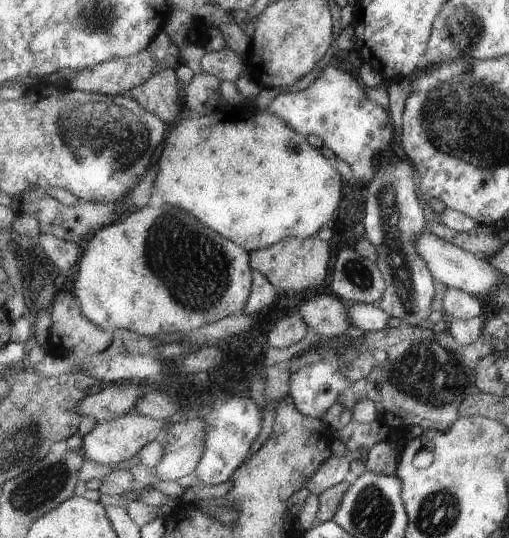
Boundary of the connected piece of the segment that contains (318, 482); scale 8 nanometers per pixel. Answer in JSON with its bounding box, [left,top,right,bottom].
[307,447,360,496]

